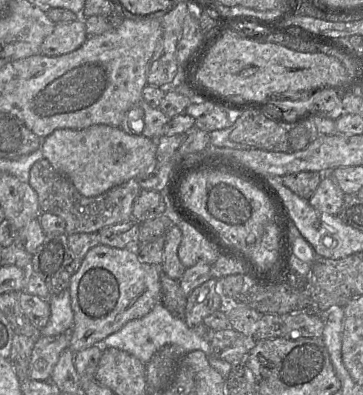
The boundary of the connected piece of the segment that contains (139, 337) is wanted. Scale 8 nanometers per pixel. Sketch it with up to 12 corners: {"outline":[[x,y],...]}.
{"outline":[[158,302],[101,342],[145,365],[163,346],[200,350],[225,379],[232,364],[209,340]]}

